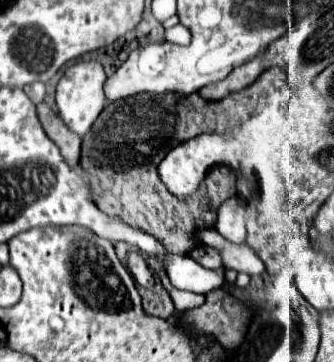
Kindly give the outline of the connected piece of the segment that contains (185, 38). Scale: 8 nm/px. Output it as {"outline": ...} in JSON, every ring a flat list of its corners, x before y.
{"outline":[[177,23,175,27,169,27,169,29,165,29,165,39,167,39,169,43,187,45,187,43,191,41,191,31,189,31,185,25]]}

